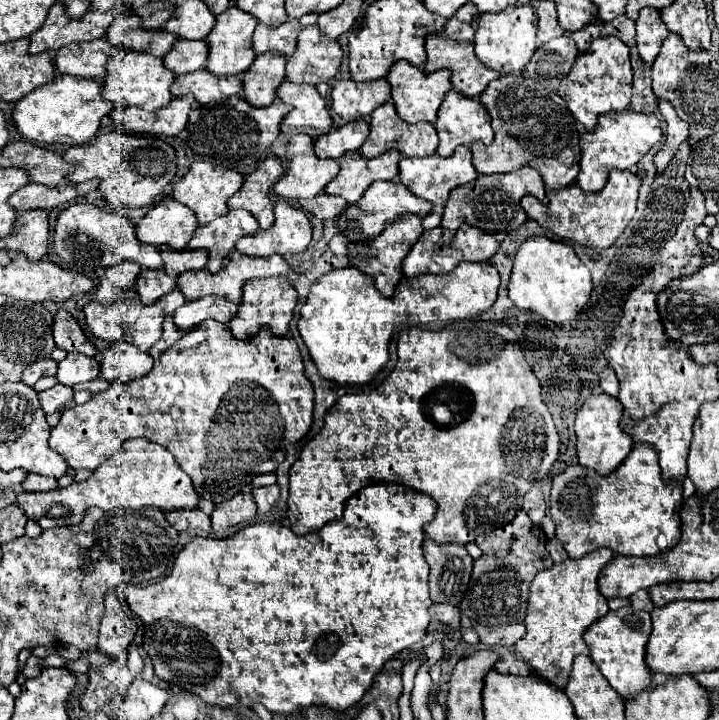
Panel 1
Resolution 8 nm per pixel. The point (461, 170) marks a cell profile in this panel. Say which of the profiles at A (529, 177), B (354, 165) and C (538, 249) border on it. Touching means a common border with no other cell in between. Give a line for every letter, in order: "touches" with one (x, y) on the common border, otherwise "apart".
A: touches (458, 187)
B: touches (397, 167)
C: apart

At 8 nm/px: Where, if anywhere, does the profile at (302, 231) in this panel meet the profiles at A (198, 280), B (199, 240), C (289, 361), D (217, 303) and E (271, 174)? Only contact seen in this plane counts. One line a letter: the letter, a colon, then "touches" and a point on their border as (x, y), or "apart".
A: touches (259, 256)
B: touches (244, 236)
C: apart
D: apart
E: touches (272, 221)

